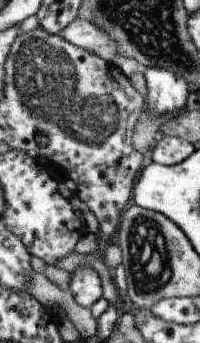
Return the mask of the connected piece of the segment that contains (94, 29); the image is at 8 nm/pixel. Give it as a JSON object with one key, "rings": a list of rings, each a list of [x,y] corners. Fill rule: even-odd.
{"rings":[[[79,17],[66,25],[66,28],[60,29],[58,35],[73,45],[92,51],[106,62],[111,62],[117,53],[120,54],[116,49],[119,41],[111,38],[107,29]]]}

